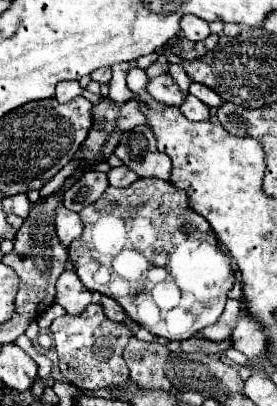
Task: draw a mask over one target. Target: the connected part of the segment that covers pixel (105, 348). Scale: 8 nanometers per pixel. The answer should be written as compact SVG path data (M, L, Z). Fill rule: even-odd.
M89 305L77 317L63 315L55 319L49 329L59 353L61 375L77 389L103 389L107 385L121 385L129 379L129 369L121 357L121 349L129 343L131 333L125 325L109 321L101 305Z

